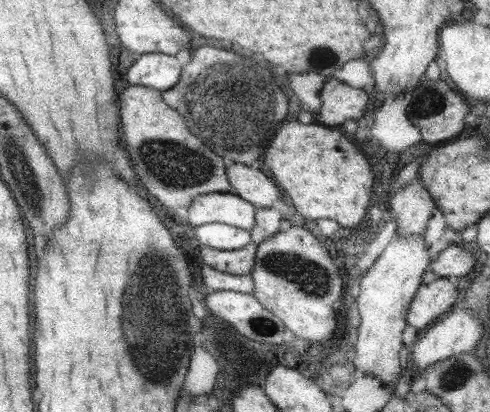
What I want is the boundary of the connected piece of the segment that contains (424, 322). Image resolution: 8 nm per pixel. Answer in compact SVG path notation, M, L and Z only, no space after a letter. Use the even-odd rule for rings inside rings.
M437 277L434 282L423 282L410 303L406 322L423 332L450 311L456 298L457 280Z

